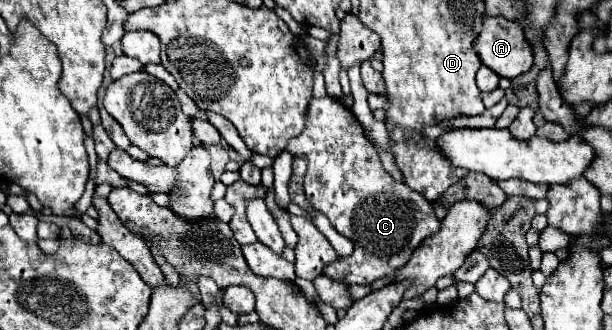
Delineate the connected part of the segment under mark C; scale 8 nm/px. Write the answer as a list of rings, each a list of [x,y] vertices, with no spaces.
[[[312,99],[308,121],[302,135],[290,139],[286,147],[292,155],[304,155],[308,161],[308,171],[304,175],[304,191],[308,203],[322,211],[334,225],[334,229],[354,243],[354,253],[340,257],[336,263],[324,267],[324,275],[348,285],[372,285],[376,279],[392,273],[394,269],[408,263],[412,251],[430,235],[440,231],[440,221],[434,215],[432,205],[424,195],[412,191],[408,185],[396,181],[380,163],[378,153],[364,135],[362,125],[338,99]]]

